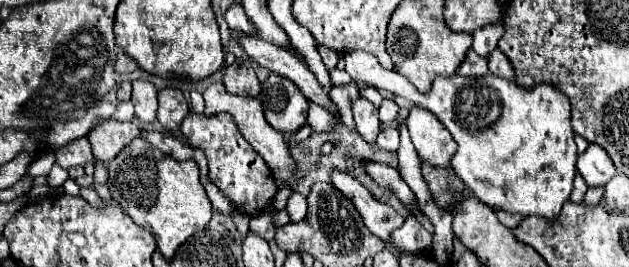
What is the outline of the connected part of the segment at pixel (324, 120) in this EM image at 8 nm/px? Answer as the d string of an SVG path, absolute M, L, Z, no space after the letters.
M309 102L309 114L307 114L307 124L313 128L313 132L333 132L337 126L337 118L331 116L331 112L315 102Z

